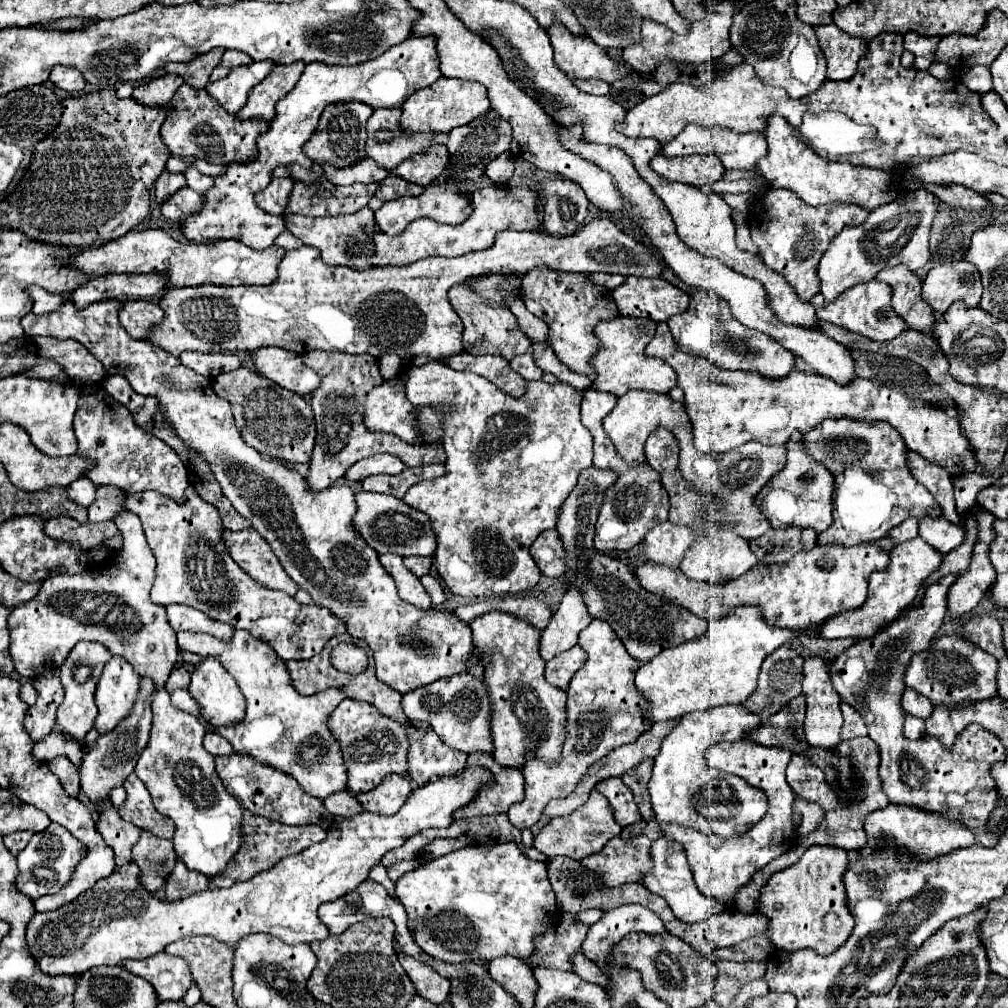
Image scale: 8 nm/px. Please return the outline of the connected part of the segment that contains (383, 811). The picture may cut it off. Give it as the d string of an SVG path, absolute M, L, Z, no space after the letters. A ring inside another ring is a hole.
M391 775L391 779L385 779L373 791L357 793L355 799L361 803L363 811L371 811L387 817L387 815L395 815L409 795L411 795L409 777Z

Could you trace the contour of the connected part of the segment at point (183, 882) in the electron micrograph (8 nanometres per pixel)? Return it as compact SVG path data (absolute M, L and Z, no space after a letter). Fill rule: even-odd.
M177 859L175 869L171 871L169 879L167 879L167 901L177 901L183 897L189 897L193 893L201 893L209 889L209 879L199 873L199 871L191 871L185 867L183 861Z

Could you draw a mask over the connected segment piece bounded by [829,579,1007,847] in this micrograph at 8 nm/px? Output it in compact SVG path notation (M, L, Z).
M943 579L943 583L927 587L923 611L911 611L911 615L903 615L891 623L891 627L885 627L871 639L863 639L861 643L849 647L831 663L829 681L839 693L841 701L859 709L865 725L869 727L869 737L879 745L881 789L889 803L917 807L927 813L937 813L959 821L975 835L977 845L995 847L999 839L987 839L987 835L983 835L983 823L987 823L987 815L991 815L995 809L995 799L999 797L995 791L995 781L989 773L991 763L1007 757L1007 751L999 739L989 735L989 731L981 729L979 725L969 725L959 733L953 749L943 751L937 739L927 735L923 739L909 741L903 737L901 729L905 721L905 711L899 707L899 695L905 687L903 671L907 669L911 655L927 649L939 631L947 611L947 591L953 583L955 579Z

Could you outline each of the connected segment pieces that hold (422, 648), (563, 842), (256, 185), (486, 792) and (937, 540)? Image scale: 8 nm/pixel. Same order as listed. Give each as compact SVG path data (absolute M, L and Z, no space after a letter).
M69 297L57 311L41 317L43 321L39 321L39 317L35 315L23 317L23 327L29 337L47 335L55 339L79 341L81 345L87 347L91 355L95 355L103 363L109 375L113 373L125 375L129 377L129 385L133 387L133 391L145 397L147 395L157 397L165 421L175 429L177 437L189 449L193 449L207 461L207 465L211 467L211 473L215 475L215 479L219 481L223 489L223 495L233 503L237 513L251 519L253 529L271 545L273 553L281 561L287 575L301 589L305 589L317 605L327 607L337 619L341 619L347 625L349 635L365 641L371 647L371 651L375 653L377 677L383 683L391 685L399 693L407 693L407 691L413 691L415 687L429 685L441 677L463 673L467 669L465 657L473 651L473 639L471 639L469 625L463 623L451 611L439 611L439 609L423 611L399 599L395 591L395 581L387 575L387 571L383 571L383 565L377 559L379 557L377 551L367 547L367 543L363 543L363 539L359 539L359 535L355 535L351 527L351 519L357 511L353 491L347 485L333 485L321 491L313 491L299 471L287 467L281 461L265 459L261 453L249 447L241 439L239 429L233 423L231 405L225 399L221 399L219 395L215 395L211 387L211 379L205 379L203 375L183 367L177 357L159 349L157 345L131 339L131 335L119 323L121 307L123 307L123 301L119 299L103 299L97 303L91 303L85 309L77 309Z
M591 791L587 803L583 803L579 809L575 809L571 815L565 817L555 817L551 819L543 831L535 837L535 849L545 853L547 857L571 857L571 859L583 859L587 855L593 855L597 851L601 851L605 847L605 843L609 839L613 839L615 835L621 833L621 825L615 821L613 817L613 809L607 801L605 795L601 795L599 791Z
M407 37L403 43L391 47L381 57L351 67L309 63L297 87L277 103L269 131L257 139L257 155L249 163L229 163L221 175L213 177L213 187L203 193L205 201L201 211L185 215L185 219L179 223L179 229L193 243L211 245L219 239L239 239L251 249L271 247L275 237L285 231L285 223L283 217L265 213L255 203L255 195L269 185L275 167L289 167L297 163L309 169L313 165L301 147L315 133L323 109L337 101L363 101L375 109L401 107L409 95L433 85L439 77L439 57L433 37Z
M471 753L467 759L467 767L487 767L493 773L493 781L487 787L481 787L475 799L455 811L455 819L471 819L481 815L505 813L513 803L523 799L523 775L515 769L503 769L489 753Z
M943 517L919 519L919 537L935 547L941 555L947 555L955 545L963 541L963 527L947 523Z

